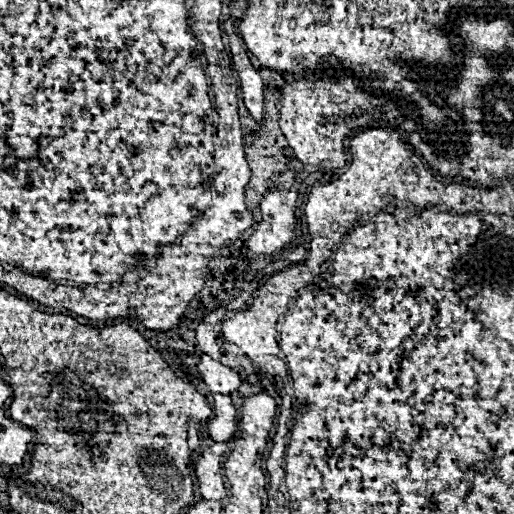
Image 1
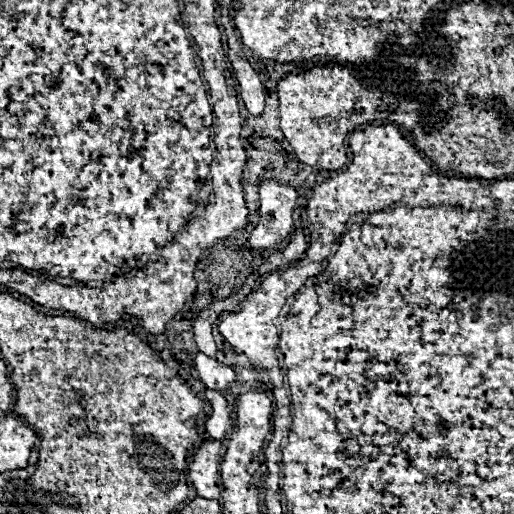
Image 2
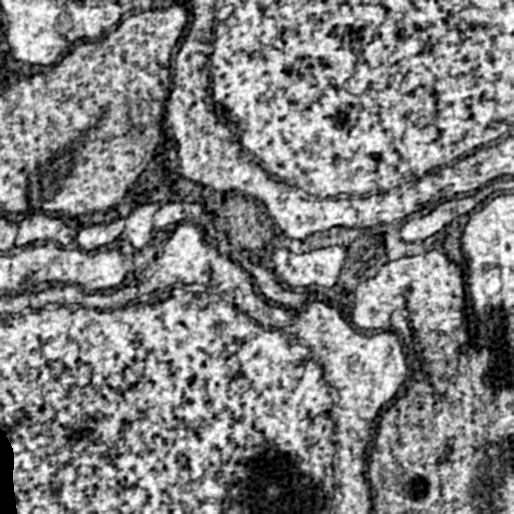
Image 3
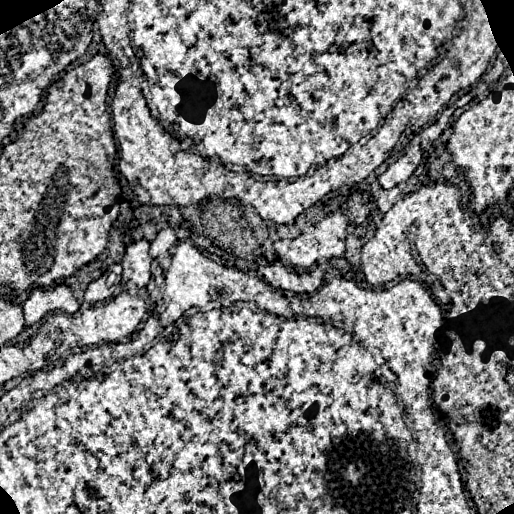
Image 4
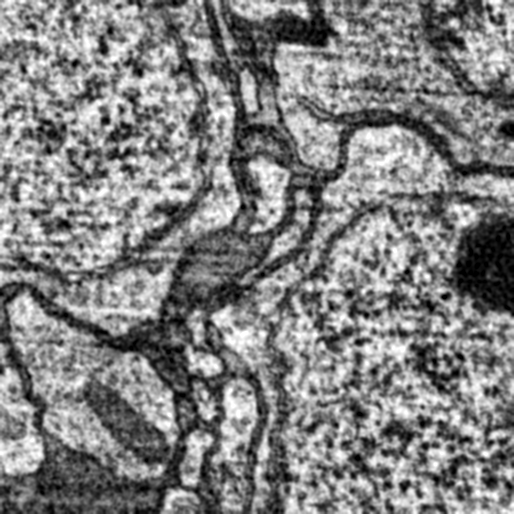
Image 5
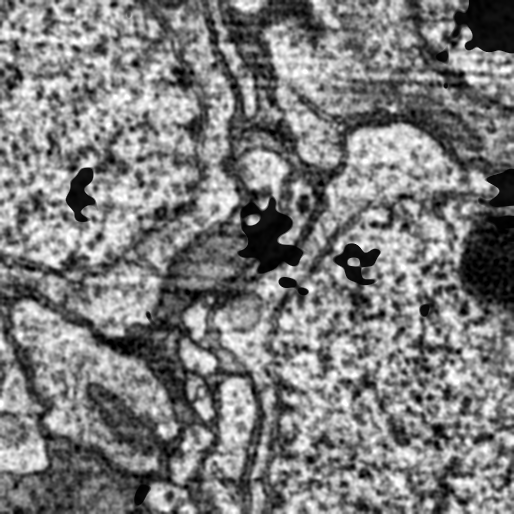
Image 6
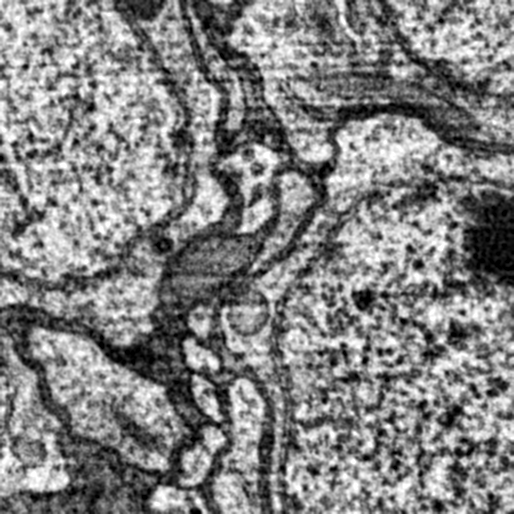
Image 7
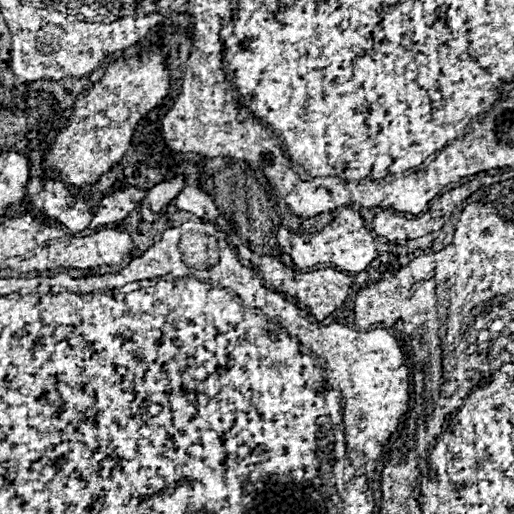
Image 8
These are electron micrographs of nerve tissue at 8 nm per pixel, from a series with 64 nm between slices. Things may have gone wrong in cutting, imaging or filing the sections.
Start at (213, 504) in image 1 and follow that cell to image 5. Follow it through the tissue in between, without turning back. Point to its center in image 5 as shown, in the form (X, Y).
(180, 508)

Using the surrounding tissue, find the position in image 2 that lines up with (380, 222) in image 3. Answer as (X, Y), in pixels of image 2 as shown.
(239, 130)

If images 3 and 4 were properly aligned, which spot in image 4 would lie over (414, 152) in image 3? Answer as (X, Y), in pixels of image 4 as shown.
(367, 104)

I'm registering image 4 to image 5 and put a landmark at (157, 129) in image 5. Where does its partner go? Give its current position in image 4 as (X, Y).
(321, 108)

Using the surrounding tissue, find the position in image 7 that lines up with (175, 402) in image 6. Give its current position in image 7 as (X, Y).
(187, 408)

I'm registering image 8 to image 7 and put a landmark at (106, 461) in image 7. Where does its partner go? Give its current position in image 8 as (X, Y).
(46, 116)

